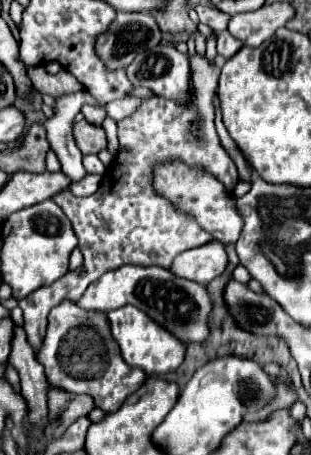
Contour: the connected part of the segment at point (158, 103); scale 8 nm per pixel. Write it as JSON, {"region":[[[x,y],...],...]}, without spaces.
{"region":[[[199,52],[189,54],[189,62],[191,62],[189,90],[191,92],[205,92],[205,100],[197,98],[189,106],[183,106],[183,104],[177,104],[175,100],[167,100],[167,98],[161,98],[161,96],[143,98],[141,106],[131,116],[127,116],[127,118],[117,122],[117,128],[119,128],[119,154],[115,154],[111,166],[103,174],[105,180],[101,182],[99,190],[95,194],[87,196],[87,198],[77,198],[69,190],[61,190],[59,194],[55,194],[51,198],[57,206],[61,206],[65,216],[71,220],[75,236],[79,240],[79,250],[85,250],[85,264],[81,268],[73,270],[73,272],[67,272],[57,282],[53,282],[49,286],[41,286],[39,290],[29,294],[27,298],[19,300],[19,308],[23,310],[23,320],[25,320],[23,328],[29,334],[29,342],[33,346],[33,350],[37,346],[41,346],[41,338],[45,336],[47,314],[51,312],[51,308],[61,304],[63,300],[77,300],[91,282],[101,278],[101,274],[105,274],[109,270],[115,270],[115,268],[119,268],[123,264],[169,268],[177,254],[213,242],[213,236],[209,232],[205,232],[201,226],[197,226],[197,220],[193,216],[189,218],[189,214],[179,212],[167,198],[159,196],[155,192],[155,188],[153,188],[153,170],[155,170],[155,166],[161,164],[161,162],[173,162],[173,160],[185,162],[187,166],[201,166],[207,174],[211,174],[213,178],[223,182],[225,190],[229,190],[229,192],[239,182],[237,168],[235,168],[233,160],[229,158],[229,154],[225,152],[225,148],[221,146],[219,136],[215,132],[215,124],[213,124],[213,120],[215,120],[213,98],[217,94],[217,80],[219,80],[221,68],[217,64],[211,64],[207,60],[207,56],[199,54]]]}

